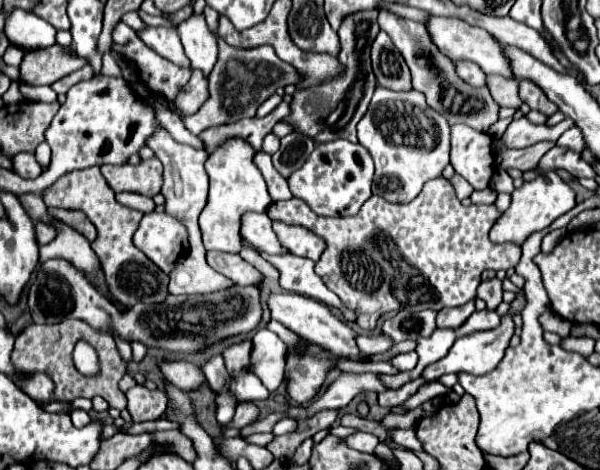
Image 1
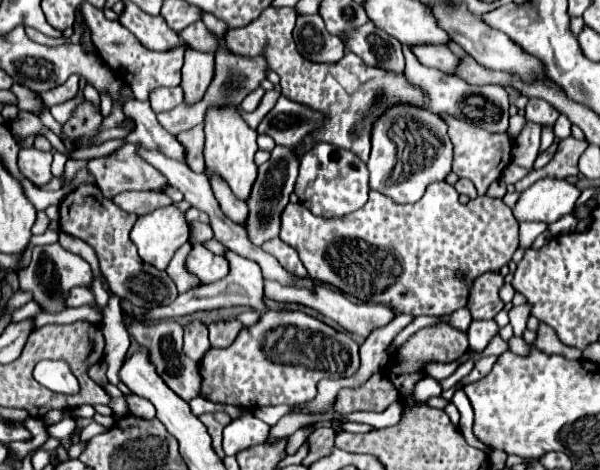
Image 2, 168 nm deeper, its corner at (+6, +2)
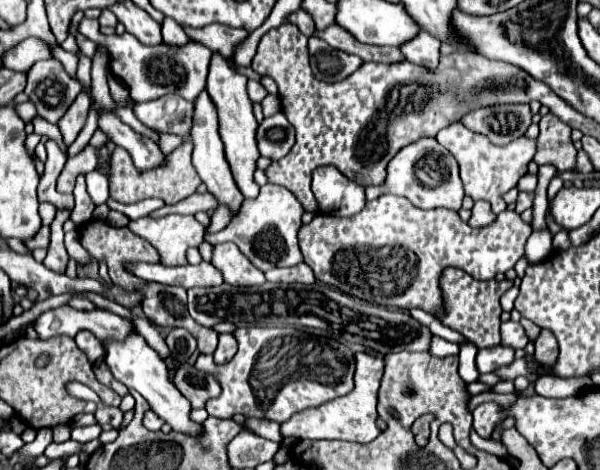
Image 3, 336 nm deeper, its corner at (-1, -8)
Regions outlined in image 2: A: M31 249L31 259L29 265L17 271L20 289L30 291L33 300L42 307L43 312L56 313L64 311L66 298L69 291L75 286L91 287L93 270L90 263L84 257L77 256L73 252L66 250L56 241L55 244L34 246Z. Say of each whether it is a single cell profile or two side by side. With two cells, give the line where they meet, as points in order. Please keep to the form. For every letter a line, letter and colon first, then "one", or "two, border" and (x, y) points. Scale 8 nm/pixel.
A: one

